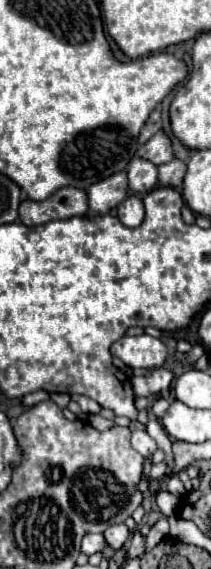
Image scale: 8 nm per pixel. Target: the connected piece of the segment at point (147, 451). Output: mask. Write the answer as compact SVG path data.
M134 429L132 431L132 447L142 455L142 457L152 457L156 451L156 441L144 431L144 429Z

